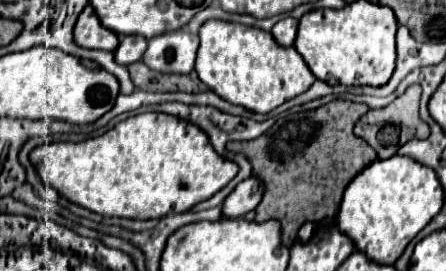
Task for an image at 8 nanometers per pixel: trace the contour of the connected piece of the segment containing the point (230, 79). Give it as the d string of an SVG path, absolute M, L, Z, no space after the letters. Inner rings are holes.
M208 21L200 27L196 73L218 97L262 115L298 97L316 81L294 47L278 47L268 31L224 21Z

